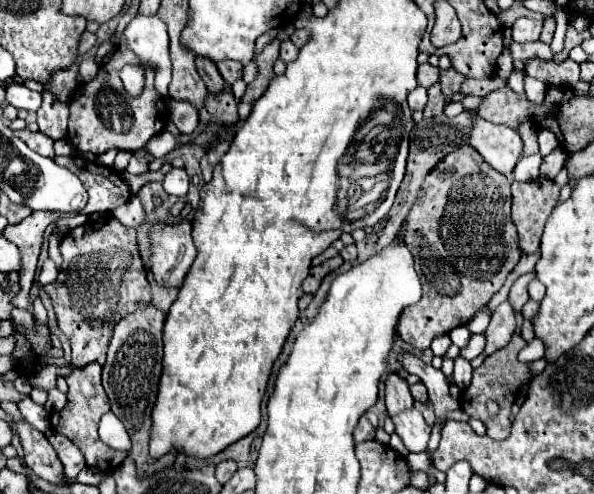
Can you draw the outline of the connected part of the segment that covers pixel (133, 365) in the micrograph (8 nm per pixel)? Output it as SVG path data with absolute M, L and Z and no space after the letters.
M148 305L144 311L134 311L120 319L114 327L110 345L108 345L108 359L102 369L102 385L112 405L112 413L124 423L130 439L132 449L128 457L134 457L138 473L146 477L146 473L156 473L158 469L172 465L176 461L176 453L170 451L160 459L152 459L148 455L150 443L150 429L152 429L152 409L158 397L158 383L162 373L162 327L166 315Z

